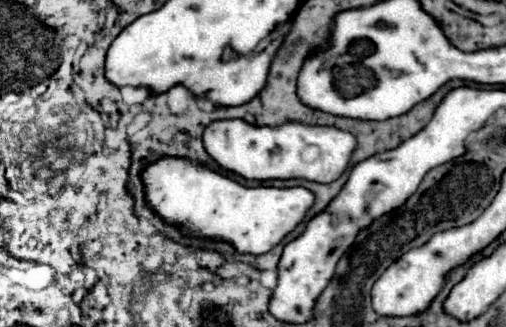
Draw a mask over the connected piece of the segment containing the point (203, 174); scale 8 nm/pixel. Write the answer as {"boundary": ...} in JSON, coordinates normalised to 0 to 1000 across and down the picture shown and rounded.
{"boundary":[[[316,480],[312,492],[300,492],[281,529],[285,554],[285,609],[289,627],[328,682],[344,688],[360,706],[360,719],[383,725],[383,731],[411,731],[411,737],[447,737],[455,743],[470,774],[530,774],[542,749],[549,749],[569,713],[585,700],[621,627],[621,590],[605,572],[482,572],[470,554],[419,523],[403,505],[387,505],[360,486],[360,480]]]}

